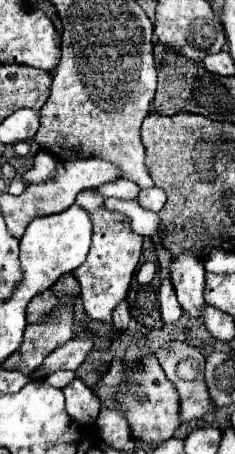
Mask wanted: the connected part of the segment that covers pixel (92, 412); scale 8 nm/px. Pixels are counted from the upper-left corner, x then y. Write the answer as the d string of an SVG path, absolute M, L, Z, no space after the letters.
M74 378L66 388L64 396L68 402L68 414L80 416L82 424L92 424L96 422L100 414L98 398L94 398L94 390L88 388L80 378Z

